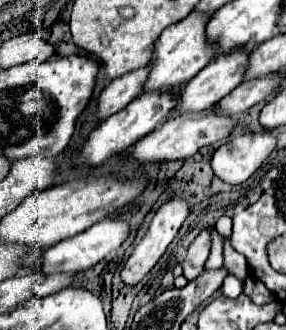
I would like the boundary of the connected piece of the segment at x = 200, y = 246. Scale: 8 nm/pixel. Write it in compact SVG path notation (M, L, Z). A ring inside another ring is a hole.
M204 229L188 247L188 253L184 257L184 261L180 263L182 269L184 269L184 277L188 281L196 279L198 273L204 269L204 263L208 259L208 253L210 253L210 229Z

